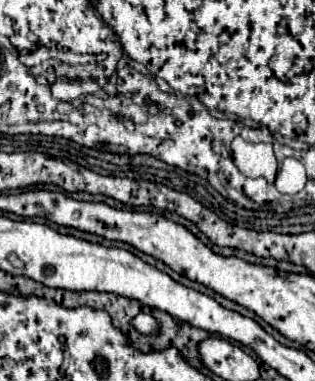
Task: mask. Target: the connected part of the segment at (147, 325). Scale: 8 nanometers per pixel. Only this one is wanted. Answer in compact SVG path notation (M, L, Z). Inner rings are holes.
M146 312L136 314L136 318L132 318L132 326L134 326L140 334L144 334L144 336L152 336L152 334L156 334L156 330L158 330L154 316L150 316L150 314L146 314Z

